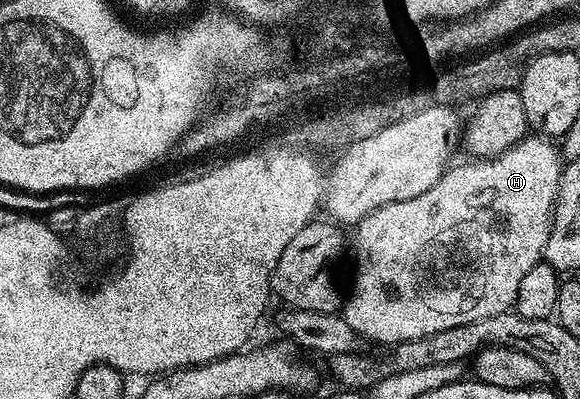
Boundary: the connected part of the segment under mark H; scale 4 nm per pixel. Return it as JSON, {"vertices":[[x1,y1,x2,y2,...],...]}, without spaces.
{"vertices":[[527,136,494,158,474,158,469,161,447,168,440,180,436,180,436,184,428,188,428,192,420,192,420,196,412,196,412,200,396,200,392,204,384,204,368,212,368,216,357,222,357,229,362,229,362,286,356,287,347,298,345,295,340,315,358,336,363,339,366,337,370,342,380,342,382,346,391,346,408,340,423,339,424,336,472,323,473,320,505,314,515,305,517,290,524,276,531,272,534,265,543,261,554,220,554,203,558,201,558,185,564,169,564,159,559,147,545,136]]}

